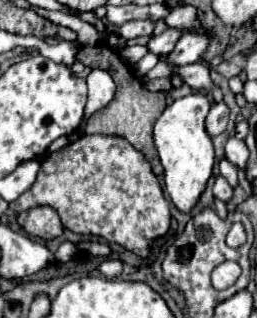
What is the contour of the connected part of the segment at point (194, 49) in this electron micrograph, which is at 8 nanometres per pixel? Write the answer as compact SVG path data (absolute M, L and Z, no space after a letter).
M185 31L175 49L167 55L167 63L171 67L183 67L183 65L191 65L191 63L197 63L201 59L201 55L205 53L209 45L209 35L203 33L203 31Z

